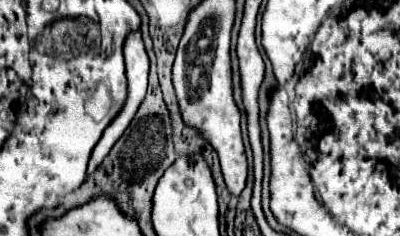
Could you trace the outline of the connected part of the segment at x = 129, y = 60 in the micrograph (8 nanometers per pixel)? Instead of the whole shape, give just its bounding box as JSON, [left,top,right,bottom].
[89,31,149,171]

